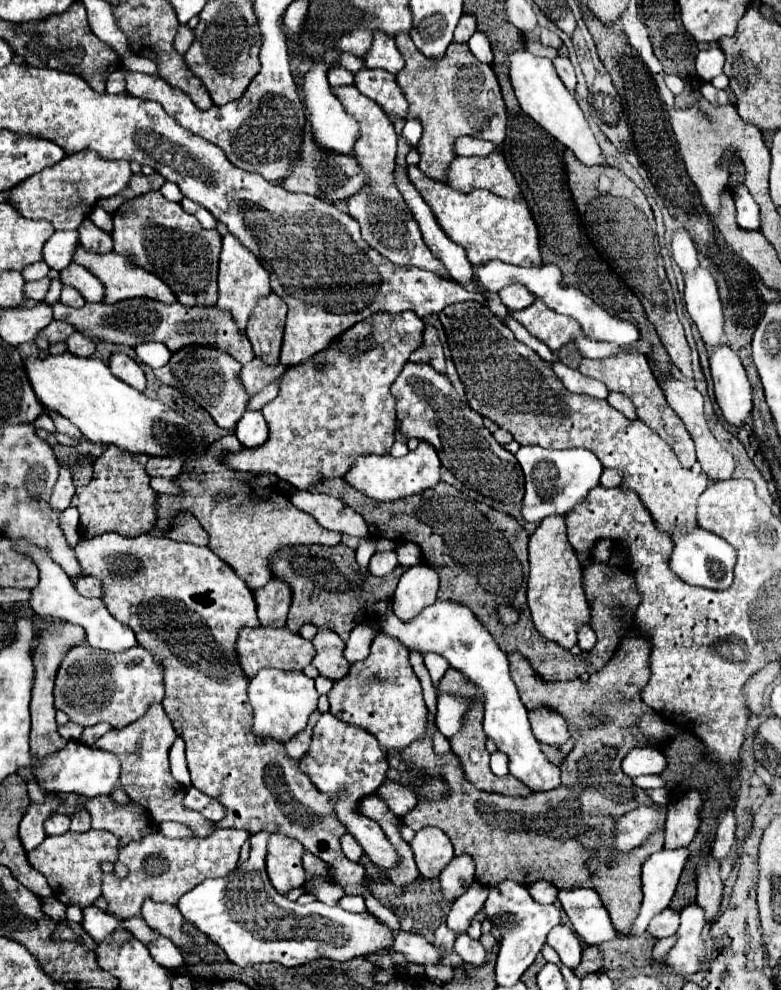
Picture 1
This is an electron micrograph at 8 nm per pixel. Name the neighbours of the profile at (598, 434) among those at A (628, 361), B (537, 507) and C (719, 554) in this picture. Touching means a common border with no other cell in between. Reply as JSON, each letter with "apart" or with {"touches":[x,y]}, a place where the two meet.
{"A":{"touches":[667,442]},"B":{"touches":[566,448]},"C":{"touches":[684,530]}}

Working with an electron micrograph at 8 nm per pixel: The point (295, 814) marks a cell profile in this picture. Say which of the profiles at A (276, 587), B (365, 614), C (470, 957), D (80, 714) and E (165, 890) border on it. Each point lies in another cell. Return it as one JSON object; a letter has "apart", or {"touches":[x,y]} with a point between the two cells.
{"A":{"touches":[256,608]},"B":"apart","C":"apart","D":{"touches":[160,665]},"E":{"touches":[235,828]}}

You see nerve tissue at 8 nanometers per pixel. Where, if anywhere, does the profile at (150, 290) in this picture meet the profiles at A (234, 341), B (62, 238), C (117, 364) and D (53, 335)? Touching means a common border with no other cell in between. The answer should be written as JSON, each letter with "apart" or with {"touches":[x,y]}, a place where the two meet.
{"A":{"touches":[141,297]},"B":{"touches":[73,253]},"C":"apart","D":"apart"}

